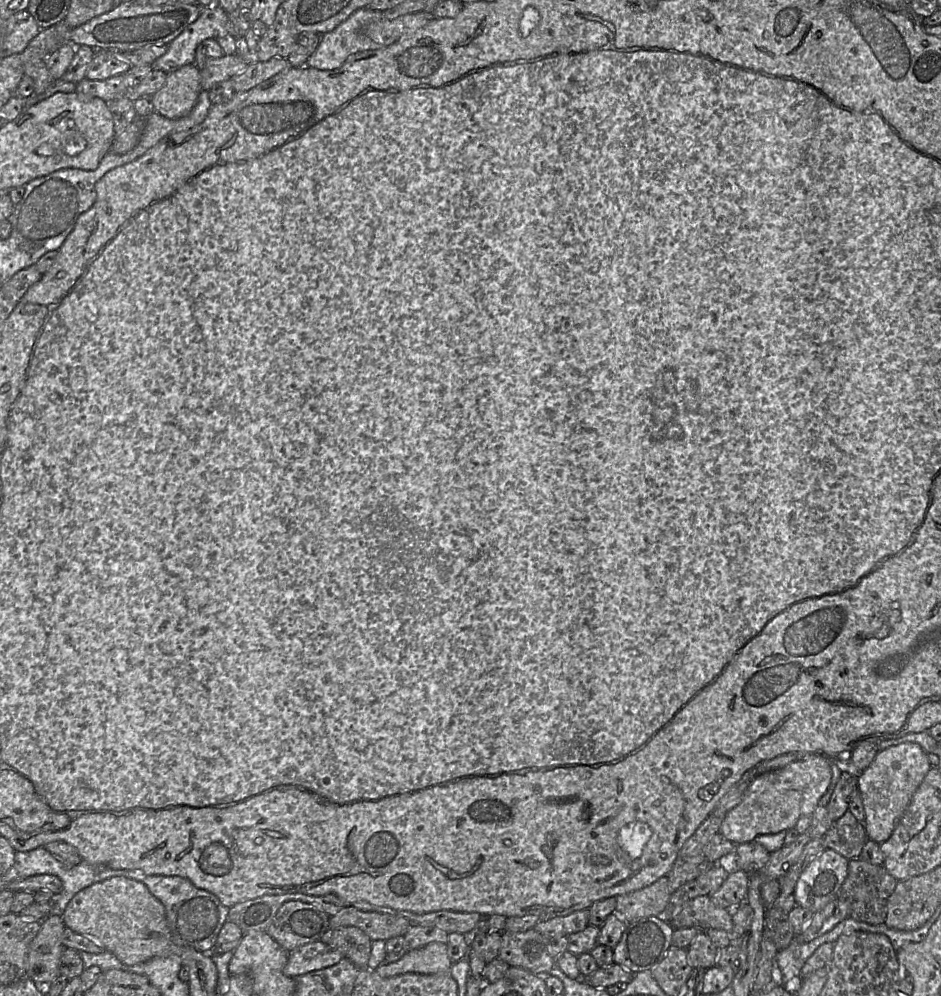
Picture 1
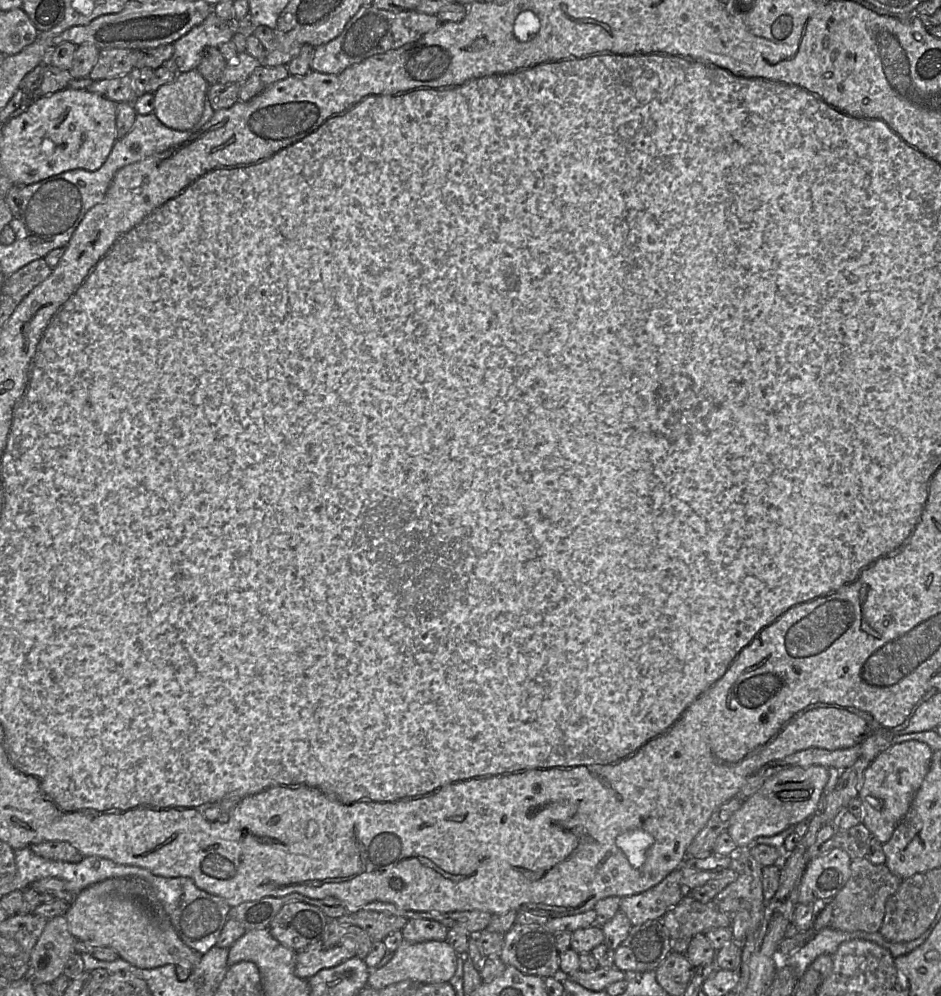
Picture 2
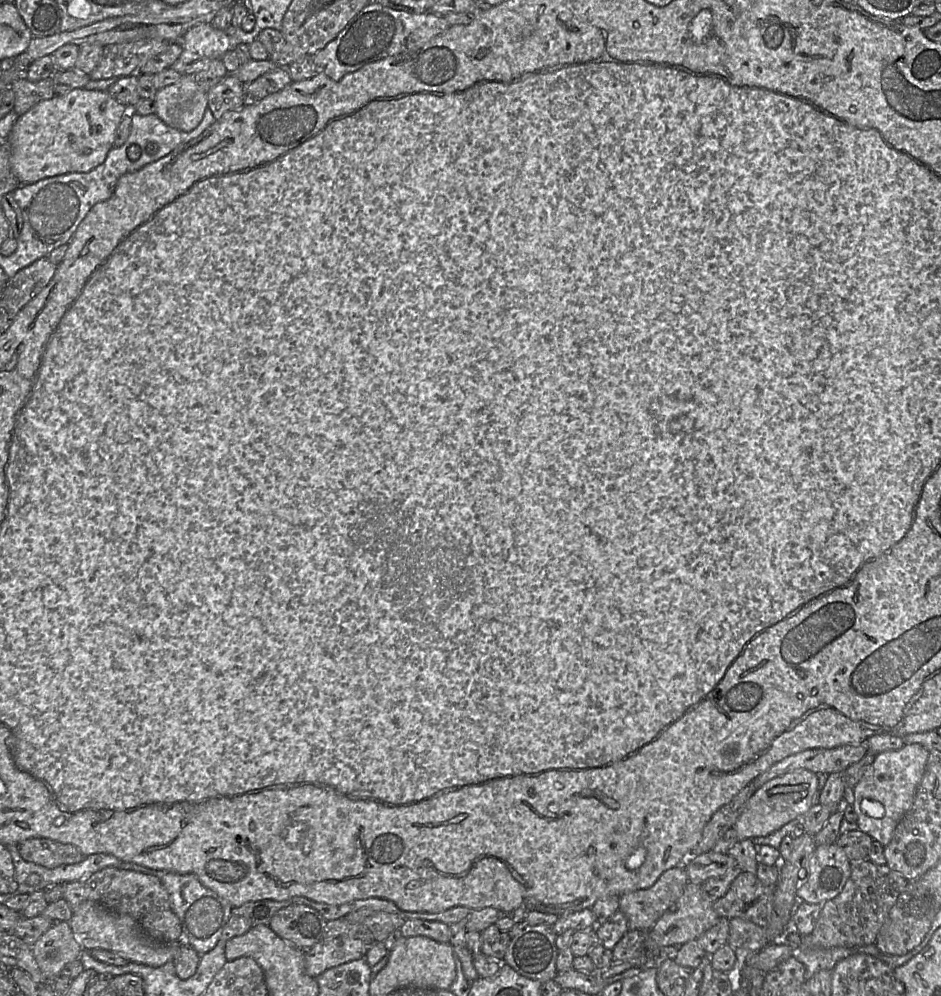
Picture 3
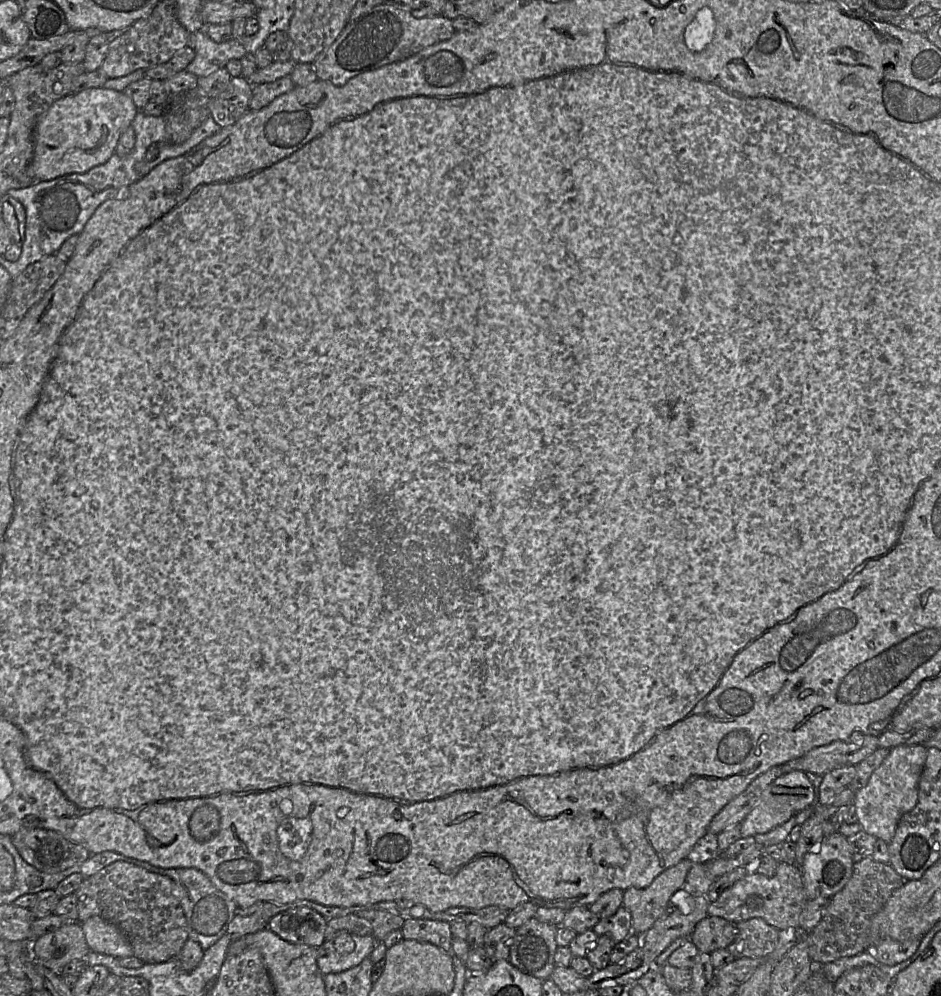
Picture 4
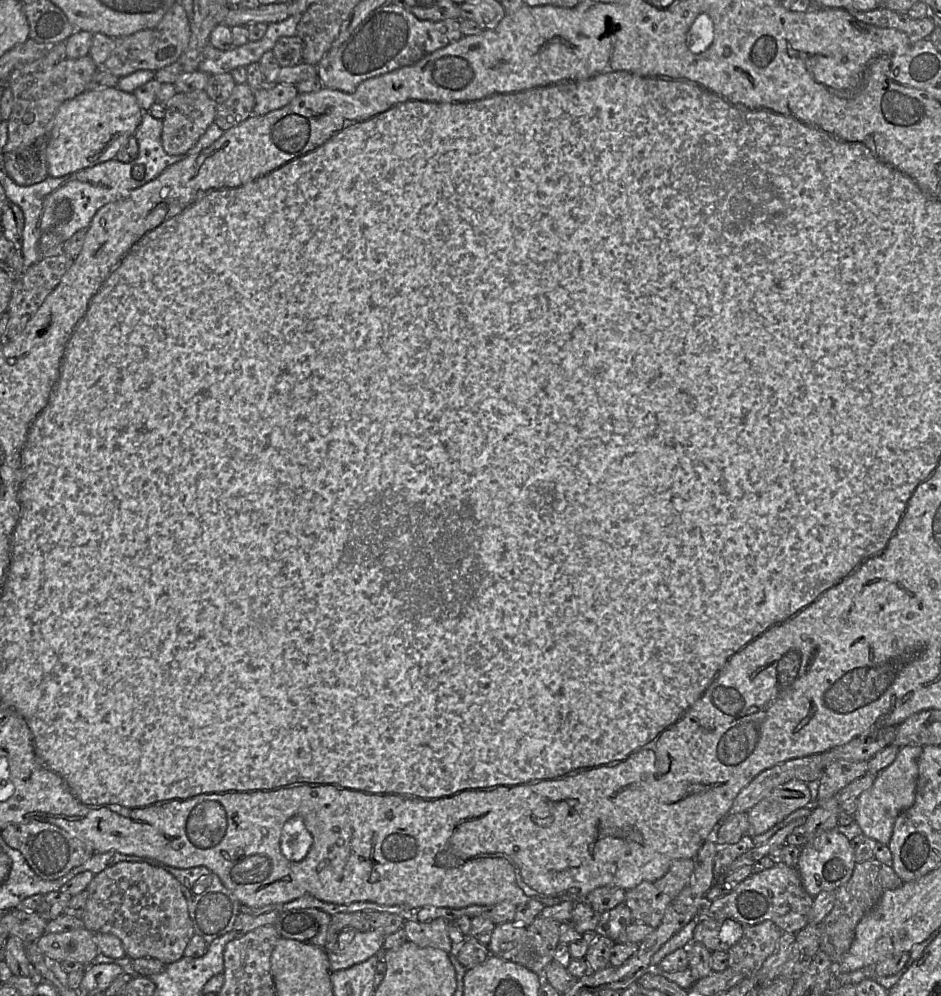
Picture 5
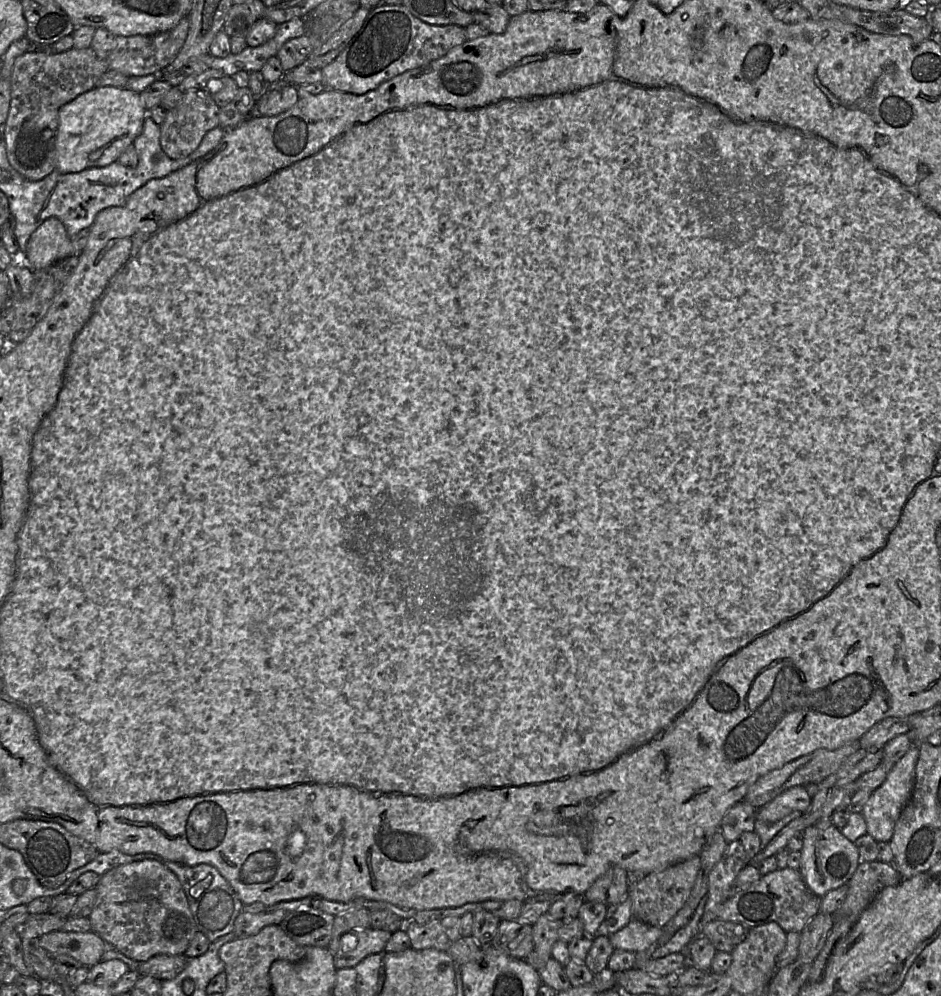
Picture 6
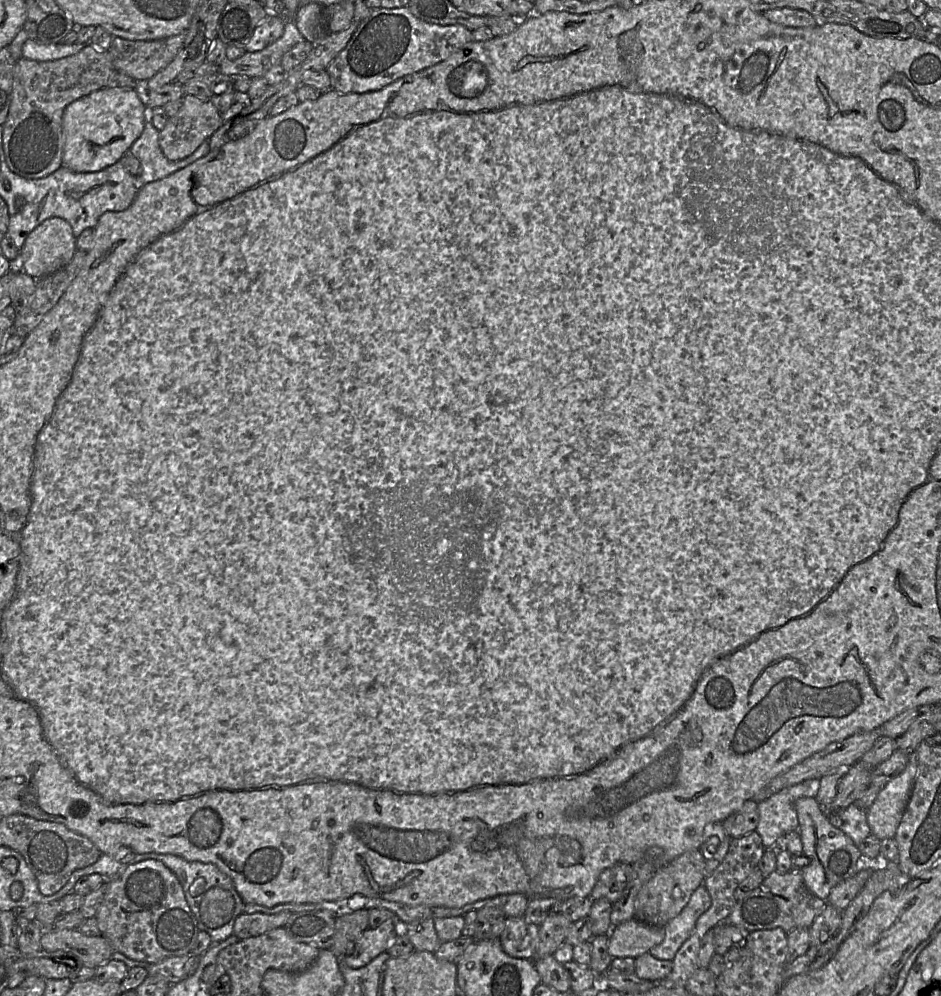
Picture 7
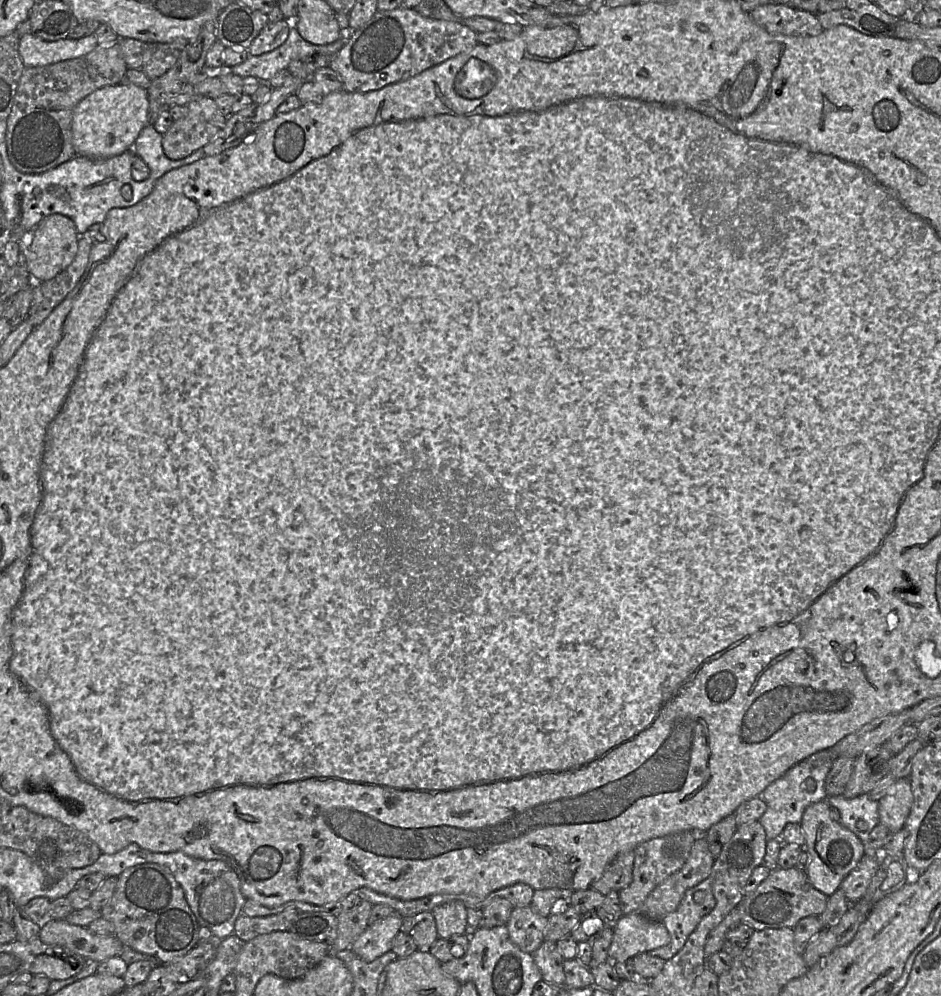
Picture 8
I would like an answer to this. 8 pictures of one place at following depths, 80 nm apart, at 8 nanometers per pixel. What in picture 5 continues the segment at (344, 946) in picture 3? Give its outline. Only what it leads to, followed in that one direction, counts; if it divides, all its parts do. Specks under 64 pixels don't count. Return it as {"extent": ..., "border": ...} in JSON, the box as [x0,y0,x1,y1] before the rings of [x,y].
{"extent":[324,929,385,972],"border":[[[374,929],[354,932],[352,940],[343,949],[339,948],[340,944],[344,943],[339,937],[338,945],[329,944],[327,941],[324,949],[329,958],[331,972],[352,967],[377,955],[383,949],[385,937]]]}

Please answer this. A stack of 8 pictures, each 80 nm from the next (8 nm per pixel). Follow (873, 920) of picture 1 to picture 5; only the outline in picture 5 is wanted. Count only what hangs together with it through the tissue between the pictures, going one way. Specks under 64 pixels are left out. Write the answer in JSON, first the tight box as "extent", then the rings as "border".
{"extent":[818,858,903,963],"border":[[[875,858],[856,863],[850,879],[836,890],[835,902],[830,913],[818,924],[821,930],[820,949],[835,963],[850,949],[855,937],[857,925],[877,904],[886,890],[896,889],[903,884],[892,865],[882,863]]]}

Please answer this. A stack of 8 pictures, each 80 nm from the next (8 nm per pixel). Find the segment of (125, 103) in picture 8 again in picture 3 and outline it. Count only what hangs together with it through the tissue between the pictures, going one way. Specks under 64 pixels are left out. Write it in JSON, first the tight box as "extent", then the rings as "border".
{"extent":[7,88,130,185],"border":[[[85,88],[39,102],[17,118],[7,138],[14,175],[21,185],[27,185],[53,176],[93,170],[114,147],[117,128],[130,109],[107,91]]]}

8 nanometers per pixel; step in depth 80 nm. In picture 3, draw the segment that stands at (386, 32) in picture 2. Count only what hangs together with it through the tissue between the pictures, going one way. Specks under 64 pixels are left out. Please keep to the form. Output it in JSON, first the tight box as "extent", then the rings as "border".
{"extent":[313,2,450,81],"border":[[[378,2],[367,4],[347,25],[337,37],[313,56],[316,73],[322,73],[334,81],[339,81],[344,75],[359,70],[364,65],[405,52],[412,52],[423,47],[432,38],[444,33],[450,25],[443,15],[432,12],[410,13],[382,6]]]}

